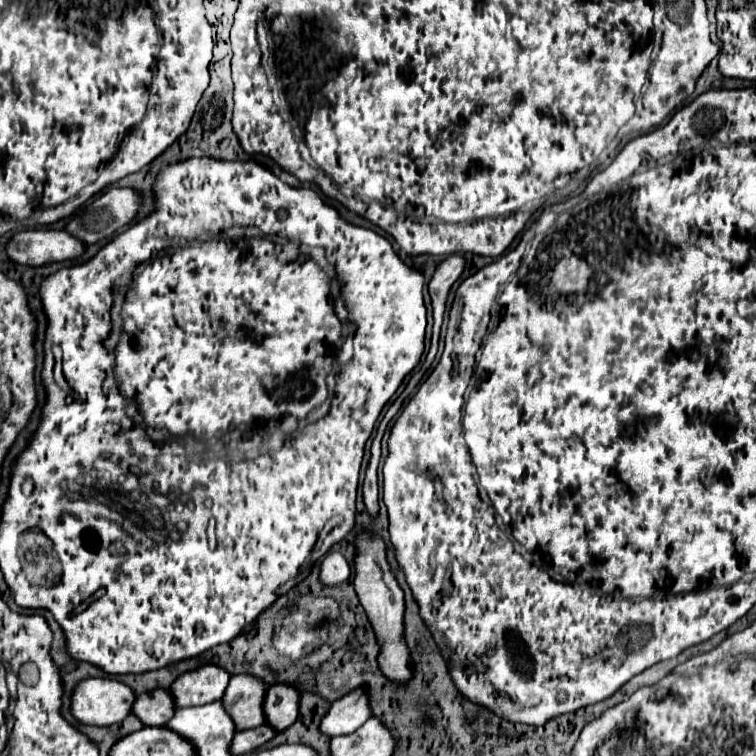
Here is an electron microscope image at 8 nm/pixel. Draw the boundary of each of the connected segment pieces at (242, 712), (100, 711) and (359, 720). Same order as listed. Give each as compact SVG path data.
M251 675L231 677L229 687L221 703L235 723L235 731L255 729L265 723L265 715L261 711L261 699L265 697L265 685Z
M85 679L77 683L71 697L71 715L83 725L109 727L121 723L135 701L135 693L111 679Z
M355 689L343 699L331 703L329 711L321 719L321 733L327 737L339 737L353 733L371 717L369 705L365 705L363 689Z

